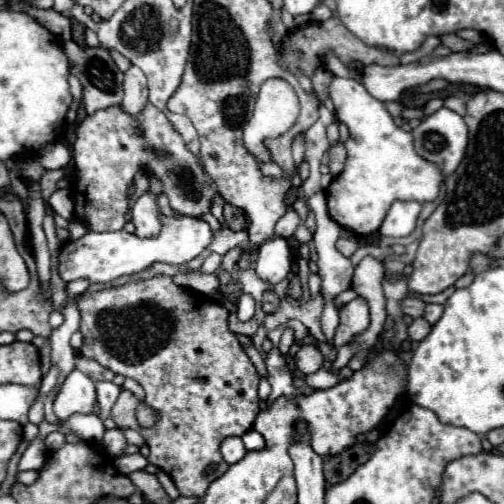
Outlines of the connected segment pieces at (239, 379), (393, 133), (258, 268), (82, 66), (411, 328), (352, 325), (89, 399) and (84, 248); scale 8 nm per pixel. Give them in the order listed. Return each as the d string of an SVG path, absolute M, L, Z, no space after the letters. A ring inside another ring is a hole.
M155 276L149 280L133 280L123 286L101 288L97 292L85 292L73 300L81 312L81 334L83 346L81 354L97 360L115 374L133 378L145 390L145 402L159 412L159 422L153 428L141 428L135 420L137 398L133 392L121 392L115 406L111 408L111 418L119 428L137 430L151 448L149 462L171 476L181 496L203 498L209 484L217 480L229 464L219 452L219 444L233 436L251 430L259 414L259 374L247 354L243 352L239 340L227 326L229 312L215 298L207 296L207 322L205 322L205 294L187 290L183 286L175 288L171 276ZM209 464L217 464L217 470L205 474Z
M333 76L329 94L339 114L339 120L349 128L347 162L343 172L331 182L335 186L335 206L329 208L331 216L357 236L367 236L379 230L387 210L395 200L409 200L419 196L419 202L431 202L439 196L445 180L441 168L421 158L413 148L411 132L395 126L383 102L371 98L365 86L355 78Z
M285 238L267 240L259 248L259 256L255 262L255 274L267 284L277 284L287 278L289 270L291 270L291 260L289 260L287 240Z
M69 40L63 44L63 50L69 58L71 64L71 74L79 78L83 84L83 104L87 114L93 114L95 110L101 110L103 106L119 106L123 100L123 72L117 68L109 52L101 46L89 48L89 46L79 46L77 42Z
M415 318L411 320L411 324L407 326L407 334L411 340L423 340L427 334L431 332L431 324L425 318Z
M359 296L353 302L345 304L339 310L339 316L341 316L341 322L339 322L339 326L335 330L335 336L333 336L333 344L337 348L343 346L343 344L349 344L353 340L353 336L367 330L367 326L369 326L369 306Z
M73 370L67 378L65 378L65 382L61 384L61 388L59 388L59 392L57 392L57 396L55 396L55 400L53 400L53 412L55 412L55 416L59 418L59 420L67 420L71 414L91 414L91 406L95 404L95 384L93 384L93 380L89 378L89 376L85 376L83 372L79 372L79 370Z
M161 216L161 230L153 238L139 238L125 230L117 232L87 232L79 240L65 242L59 254L59 274L65 282L89 278L93 284L107 284L119 276L135 274L149 268L153 262L185 264L203 252L213 242L209 224L201 218L189 216Z

